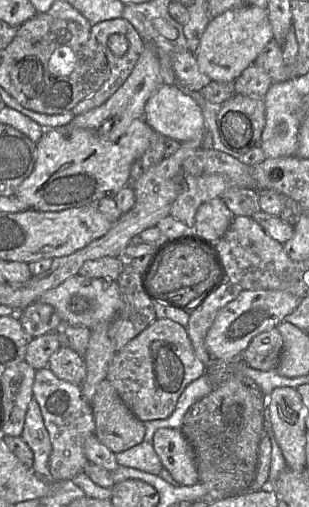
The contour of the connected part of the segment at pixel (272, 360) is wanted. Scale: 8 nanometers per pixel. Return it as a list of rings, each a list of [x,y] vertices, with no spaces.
[[[273,328],[258,334],[250,341],[242,353],[242,360],[256,370],[276,370],[282,350],[282,336],[277,328]]]

